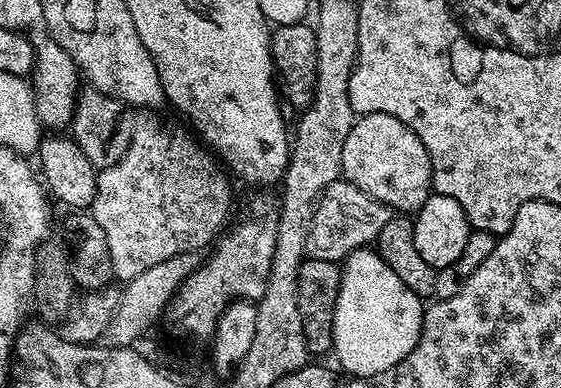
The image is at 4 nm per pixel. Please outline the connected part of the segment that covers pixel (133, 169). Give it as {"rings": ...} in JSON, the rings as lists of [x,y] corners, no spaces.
{"rings":[[[157,115],[145,116],[149,117],[136,118],[131,143],[123,159],[98,172],[97,190],[91,206],[95,223],[99,223],[99,227],[103,227],[107,234],[113,275],[121,283],[135,279],[135,275],[143,275],[143,271],[151,271],[151,267],[155,267],[155,263],[163,263],[163,259],[171,259],[192,249],[204,250],[204,245],[222,232],[229,204],[233,201],[230,174],[196,136],[188,137],[183,130],[164,125]]]}

